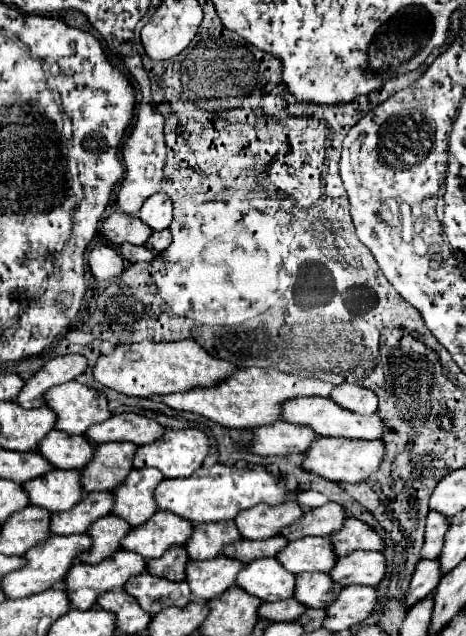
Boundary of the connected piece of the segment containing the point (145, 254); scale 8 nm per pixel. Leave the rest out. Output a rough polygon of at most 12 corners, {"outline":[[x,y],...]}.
{"outline":[[123,243],[119,247],[127,261],[151,261],[157,253],[145,245]]}

